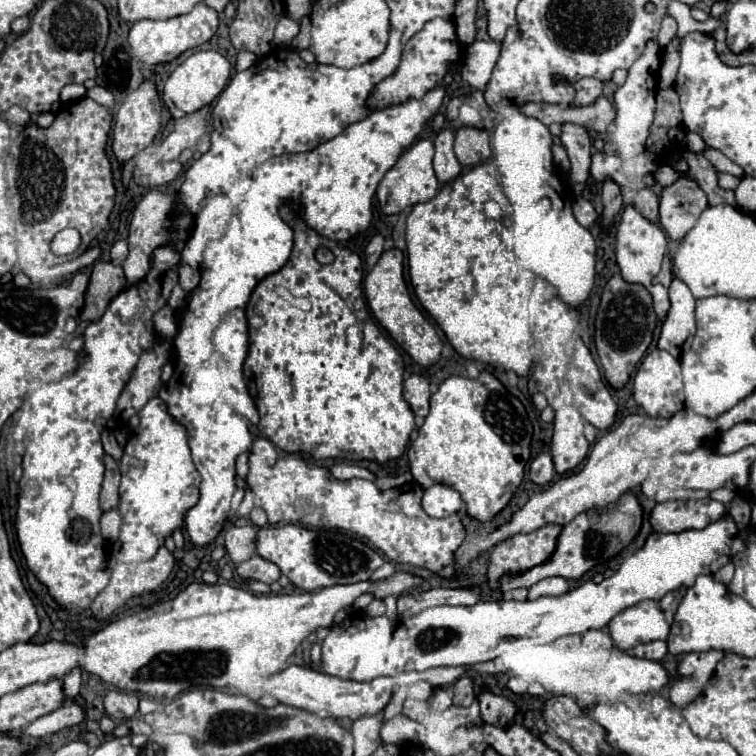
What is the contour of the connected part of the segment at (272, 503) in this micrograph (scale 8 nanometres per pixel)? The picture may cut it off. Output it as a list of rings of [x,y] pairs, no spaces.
[[[252,450],[250,453],[248,479],[254,485],[254,503],[266,511],[268,521],[272,525],[298,523],[310,529],[344,529],[344,531],[358,533],[358,535],[370,539],[376,545],[377,550],[393,563],[424,567],[448,581],[454,581],[458,577],[454,553],[466,537],[464,526],[460,523],[458,515],[450,515],[450,517],[442,517],[442,519],[428,517],[420,507],[422,489],[418,483],[412,481],[412,483],[406,483],[404,487],[382,493],[382,491],[378,491],[374,481],[364,481],[364,479],[338,481],[328,475],[330,475],[328,469],[311,467],[295,454],[285,454],[274,467],[266,467],[266,465],[256,465],[256,455],[252,453]]]

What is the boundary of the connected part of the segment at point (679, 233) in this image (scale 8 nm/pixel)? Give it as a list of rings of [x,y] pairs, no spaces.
[[[680,177],[660,195],[660,223],[672,241],[680,241],[708,207],[704,191],[690,179]]]

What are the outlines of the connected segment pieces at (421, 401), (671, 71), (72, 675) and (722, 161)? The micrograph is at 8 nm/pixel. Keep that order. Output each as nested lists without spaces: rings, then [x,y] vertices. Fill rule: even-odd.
[[[412,375],[404,381],[404,399],[410,403],[414,415],[418,421],[426,417],[426,411],[430,409],[430,385],[424,377]]]
[[[674,37],[668,43],[668,47],[664,49],[662,67],[660,67],[660,79],[658,79],[660,89],[670,89],[674,85],[678,65],[680,65],[680,37]]]
[[[74,667],[70,673],[64,675],[62,683],[64,683],[64,695],[68,699],[76,697],[78,691],[80,691],[80,683],[82,683],[82,669],[80,667]]]
[[[708,147],[708,149],[704,151],[704,155],[710,159],[710,163],[712,163],[720,173],[730,173],[730,175],[734,175],[734,177],[744,177],[742,167],[738,167],[734,161],[730,161],[726,155],[722,155],[722,151]]]

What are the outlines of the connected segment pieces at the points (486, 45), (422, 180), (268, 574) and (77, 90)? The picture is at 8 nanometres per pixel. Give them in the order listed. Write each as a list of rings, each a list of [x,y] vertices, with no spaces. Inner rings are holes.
[[[474,41],[466,49],[466,57],[460,65],[460,75],[464,81],[468,81],[474,89],[484,91],[486,83],[490,81],[490,75],[494,71],[494,65],[500,55],[500,43],[496,41]]]
[[[420,139],[414,145],[410,145],[400,155],[396,165],[384,175],[384,179],[380,181],[380,185],[376,189],[376,197],[378,197],[380,207],[386,215],[396,215],[396,213],[402,213],[406,207],[426,203],[438,193],[440,184],[436,181],[436,175],[434,175],[434,169],[432,169],[432,157],[434,157],[432,141]]]
[[[252,555],[248,561],[240,563],[236,567],[236,571],[244,581],[262,581],[268,585],[272,585],[280,577],[280,569],[274,563],[262,559],[258,555]]]
[[[76,83],[66,85],[66,87],[62,89],[62,103],[72,103],[72,101],[78,101],[78,99],[82,99],[84,95],[86,95],[84,85],[76,85]]]

